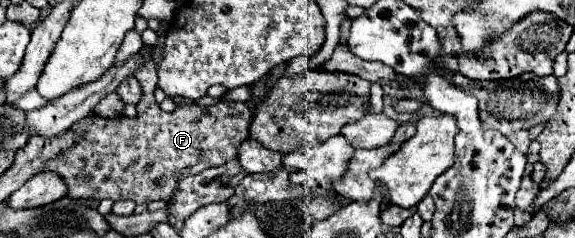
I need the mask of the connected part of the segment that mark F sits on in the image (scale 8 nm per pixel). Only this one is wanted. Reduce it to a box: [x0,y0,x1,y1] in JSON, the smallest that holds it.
[48,56,250,204]

